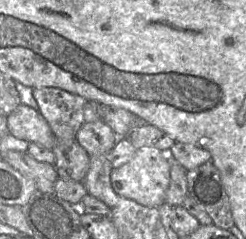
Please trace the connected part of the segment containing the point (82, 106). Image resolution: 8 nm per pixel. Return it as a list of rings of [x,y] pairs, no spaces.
[[[33,88],[33,97],[57,138],[76,138],[85,123],[101,119],[100,103],[59,88]]]

